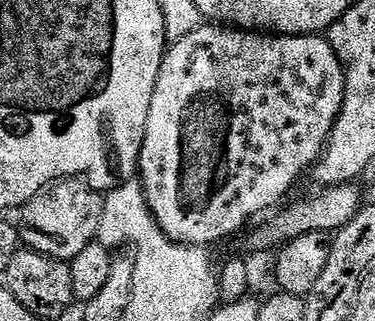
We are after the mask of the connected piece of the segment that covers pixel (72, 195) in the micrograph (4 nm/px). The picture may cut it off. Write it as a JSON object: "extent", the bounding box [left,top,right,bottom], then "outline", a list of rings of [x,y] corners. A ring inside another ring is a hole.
{"extent":[17,178,105,261],"outline":[[[68,178],[62,182],[56,183],[50,190],[44,191],[42,194],[35,197],[35,199],[29,201],[29,203],[23,205],[21,209],[21,215],[23,215],[23,221],[18,221],[17,227],[21,233],[21,240],[24,245],[32,252],[40,252],[46,256],[51,256],[55,260],[72,261],[77,258],[77,254],[81,254],[81,250],[85,250],[89,245],[96,243],[99,235],[99,224],[103,221],[103,205],[105,203],[104,197],[98,196],[89,185],[83,184],[87,182],[80,182],[75,178]]]}

